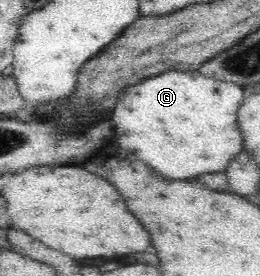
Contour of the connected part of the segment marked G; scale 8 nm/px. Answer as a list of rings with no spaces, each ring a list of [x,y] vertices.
[[[165,71],[157,77],[149,77],[139,85],[125,87],[119,93],[111,121],[115,137],[123,149],[135,153],[135,157],[169,179],[187,179],[203,173],[225,171],[231,159],[243,152],[243,136],[237,127],[237,111],[243,101],[243,89],[236,83],[217,81],[199,75],[197,71]]]

